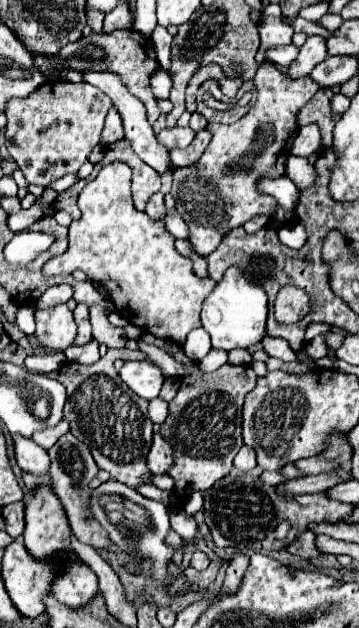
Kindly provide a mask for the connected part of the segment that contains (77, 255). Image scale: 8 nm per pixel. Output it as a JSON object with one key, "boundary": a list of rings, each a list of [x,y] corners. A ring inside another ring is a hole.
{"boundary":[[[111,162],[105,166],[95,180],[91,180],[79,194],[79,210],[81,218],[73,220],[69,224],[69,248],[53,256],[43,266],[45,276],[71,276],[75,270],[83,270],[91,282],[99,282],[107,294],[109,300],[115,304],[115,310],[133,326],[141,328],[143,332],[151,332],[153,336],[173,340],[177,344],[183,344],[187,334],[193,328],[201,326],[201,304],[203,300],[213,292],[217,282],[211,278],[200,278],[193,272],[193,260],[185,258],[175,248],[175,238],[167,232],[165,220],[167,214],[159,220],[151,220],[147,212],[141,212],[135,208],[131,200],[129,190],[131,170],[123,162]]]}

